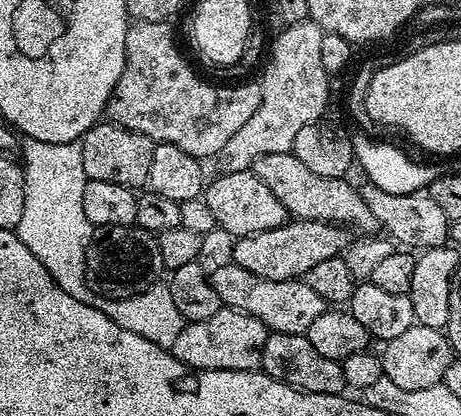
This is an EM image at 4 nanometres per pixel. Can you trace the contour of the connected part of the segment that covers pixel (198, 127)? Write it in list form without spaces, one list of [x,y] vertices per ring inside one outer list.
[[[137,21],[128,26],[126,63],[108,100],[106,117],[113,125],[138,131],[151,141],[173,145],[186,155],[207,159],[223,154],[226,143],[250,120],[262,103],[255,80],[245,85],[211,85],[188,66],[176,46],[176,33],[168,21]]]

